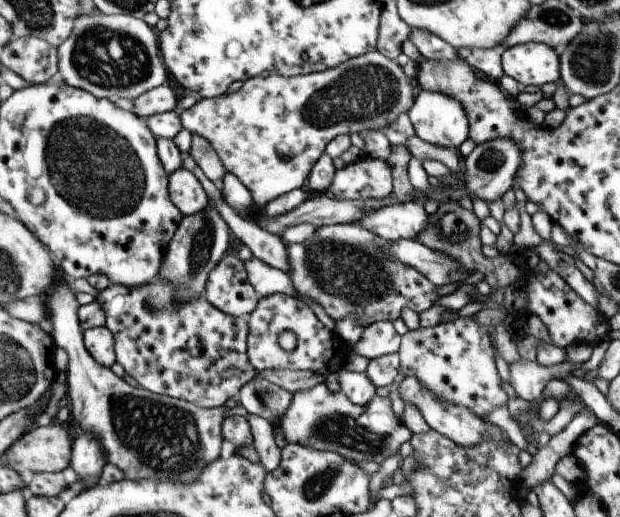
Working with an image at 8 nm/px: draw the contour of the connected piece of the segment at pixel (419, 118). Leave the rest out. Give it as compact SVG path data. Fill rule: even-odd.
M421 90L419 95L415 97L407 115L409 115L411 124L415 128L415 136L425 141L425 143L429 143L429 145L433 144L435 147L449 149L455 147L457 149L465 139L469 138L468 113L465 113L463 105L457 103L453 97Z

